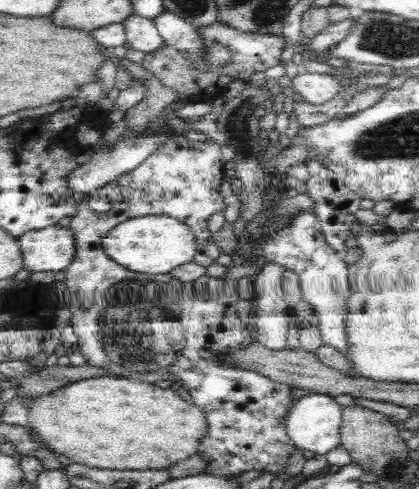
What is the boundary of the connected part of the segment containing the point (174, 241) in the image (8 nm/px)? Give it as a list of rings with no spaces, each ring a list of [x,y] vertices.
[[[165,215],[132,218],[113,226],[101,240],[101,249],[110,260],[132,273],[169,274],[181,264],[190,262],[196,254],[196,238],[184,223]]]

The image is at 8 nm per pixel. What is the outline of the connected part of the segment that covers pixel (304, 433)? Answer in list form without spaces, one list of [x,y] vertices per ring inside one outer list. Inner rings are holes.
[[[308,393],[298,399],[293,408],[288,410],[285,433],[297,449],[310,450],[315,455],[326,454],[340,442],[343,417],[341,408],[335,398],[324,394]]]

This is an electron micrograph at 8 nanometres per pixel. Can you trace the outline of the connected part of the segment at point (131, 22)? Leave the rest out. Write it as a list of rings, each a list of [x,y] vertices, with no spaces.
[[[132,13],[122,20],[121,25],[125,30],[125,40],[134,50],[150,52],[164,43],[150,19]]]

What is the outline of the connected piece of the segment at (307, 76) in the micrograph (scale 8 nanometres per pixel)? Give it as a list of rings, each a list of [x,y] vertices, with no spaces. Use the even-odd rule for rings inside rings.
[[[300,71],[291,78],[291,87],[288,91],[295,92],[308,104],[320,106],[338,94],[338,83],[340,80],[336,76],[332,78],[330,74],[320,76],[320,74]]]

